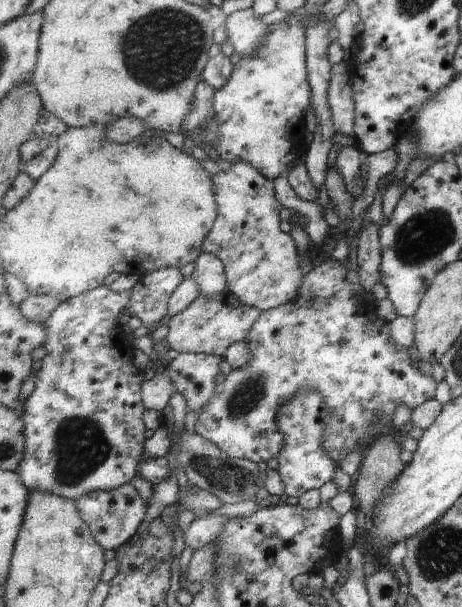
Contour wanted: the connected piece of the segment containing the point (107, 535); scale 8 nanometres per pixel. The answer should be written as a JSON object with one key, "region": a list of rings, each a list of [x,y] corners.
{"region":[[[128,483],[111,491],[96,491],[74,502],[83,521],[90,526],[91,533],[104,550],[117,551],[137,535],[137,528],[145,520],[148,504],[141,498],[139,490]]]}

